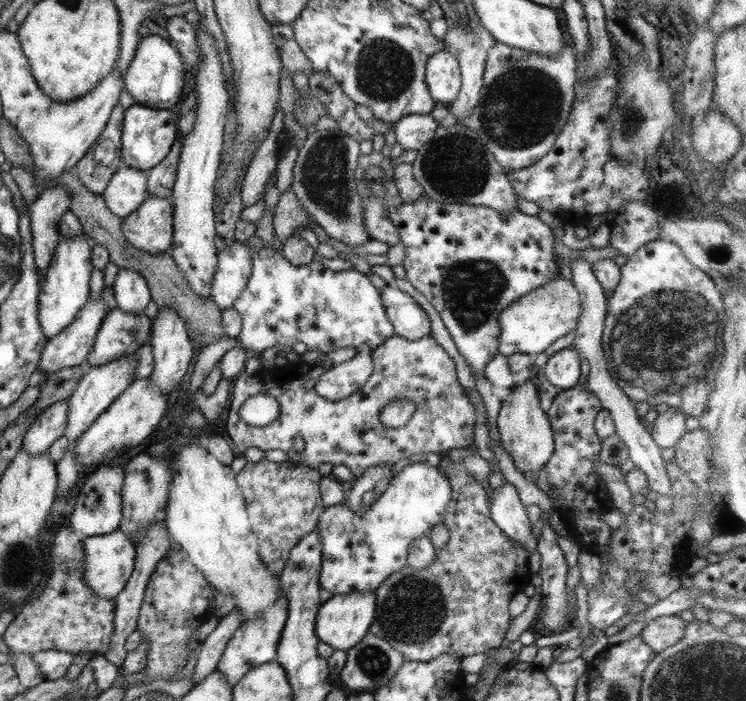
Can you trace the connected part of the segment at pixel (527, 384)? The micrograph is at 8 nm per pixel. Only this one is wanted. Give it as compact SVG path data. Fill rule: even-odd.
M533 379L526 380L521 386L512 386L509 396L501 402L496 426L501 448L511 456L515 468L523 474L523 478L534 483L536 477L541 474L542 466L550 459L554 440L547 416L539 405Z

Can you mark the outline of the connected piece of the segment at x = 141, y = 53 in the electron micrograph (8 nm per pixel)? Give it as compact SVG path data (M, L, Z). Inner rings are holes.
M154 34L140 37L127 70L122 76L122 88L138 105L151 109L171 110L177 106L185 86L183 68L184 64L181 63L178 52L164 38Z

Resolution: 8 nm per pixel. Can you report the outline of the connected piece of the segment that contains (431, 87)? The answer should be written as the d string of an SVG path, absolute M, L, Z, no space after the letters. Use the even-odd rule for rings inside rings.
M445 49L432 54L426 62L424 81L434 102L451 104L460 89L457 59Z

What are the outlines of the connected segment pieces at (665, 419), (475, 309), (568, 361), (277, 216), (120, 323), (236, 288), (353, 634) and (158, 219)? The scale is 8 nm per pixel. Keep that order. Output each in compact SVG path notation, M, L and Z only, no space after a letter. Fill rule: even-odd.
M669 408L657 415L652 424L650 436L660 449L675 447L681 436L685 434L685 416L677 409Z
M423 194L419 198L416 198L413 202L401 203L395 208L388 208L388 218L395 225L397 229L399 240L404 246L405 258L401 263L403 270L405 271L405 278L417 292L423 295L423 298L432 304L433 308L439 314L455 348L459 353L459 356L463 358L463 362L469 368L471 375L481 374L484 376L483 369L485 364L489 363L493 356L497 355L498 348L498 336L500 328L498 325L498 318L500 312L507 308L512 302L517 302L524 294L527 294L530 290L548 283L555 277L559 277L559 265L557 264L557 256L553 253L553 233L551 228L547 227L537 216L530 216L521 213L518 209L509 211L506 215L503 215L488 206L473 206L470 204L443 204L441 202L434 201L427 195Z
M574 349L555 352L540 372L542 376L559 390L571 389L580 378L579 355Z
M289 187L279 196L277 204L273 208L272 228L278 237L278 241L283 243L294 232L297 226L306 226L309 220L307 214Z
M117 308L111 309L102 318L91 351L86 356L88 368L133 355L143 343L148 342L151 326L152 321L144 314L125 314Z
M233 241L227 248L217 251L215 272L210 282L208 298L222 311L232 308L236 298L239 298L251 272L250 254L246 244L241 241Z
M372 592L340 594L331 596L320 603L315 617L315 637L333 647L333 650L349 650L363 639L369 630L369 625L375 616L375 597Z
M148 196L142 205L121 221L123 238L137 250L147 254L161 254L167 252L172 241L172 207L166 198Z

